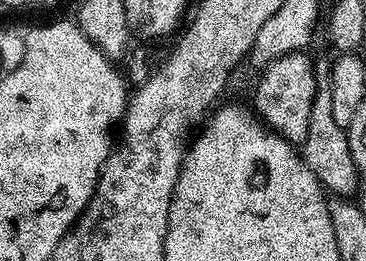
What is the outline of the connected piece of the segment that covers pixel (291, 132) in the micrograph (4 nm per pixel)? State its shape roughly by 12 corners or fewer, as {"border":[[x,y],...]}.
{"border":[[305,52],[272,60],[252,107],[300,146],[319,83]]}

